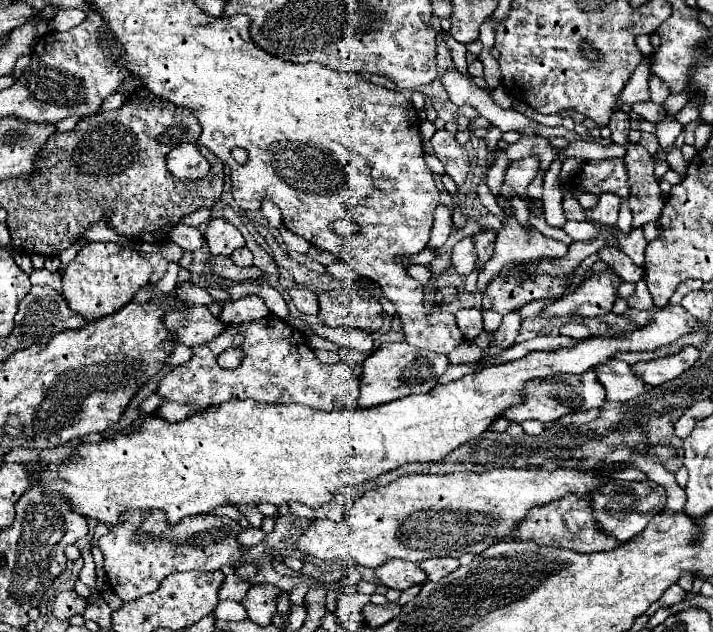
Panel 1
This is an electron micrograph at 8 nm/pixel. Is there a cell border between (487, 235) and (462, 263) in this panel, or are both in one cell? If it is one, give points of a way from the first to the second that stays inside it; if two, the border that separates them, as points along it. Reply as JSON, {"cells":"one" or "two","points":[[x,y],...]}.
{"cells":"two","points":[[470,237],[472,238],[472,243],[474,244],[474,249],[477,251],[478,256],[476,269]]}

